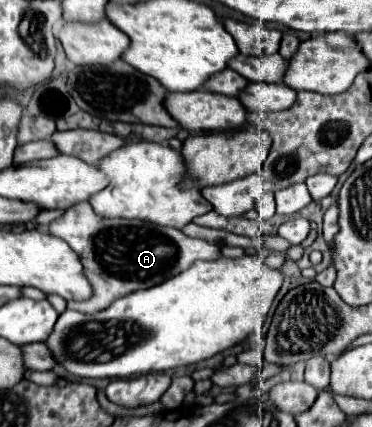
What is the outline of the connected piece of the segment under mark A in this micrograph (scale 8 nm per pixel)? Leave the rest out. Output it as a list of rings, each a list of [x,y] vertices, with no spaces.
[[[86,201],[64,209],[64,213],[48,225],[48,231],[50,231],[50,235],[64,239],[78,253],[78,257],[82,261],[82,267],[84,267],[84,275],[86,275],[88,283],[92,285],[92,297],[90,299],[86,299],[86,301],[68,301],[68,309],[82,311],[82,313],[102,311],[114,299],[118,299],[122,295],[128,295],[128,293],[138,291],[138,289],[148,289],[148,287],[160,285],[160,283],[168,281],[170,277],[186,271],[198,259],[220,259],[222,257],[220,247],[214,245],[214,243],[208,243],[204,239],[194,239],[194,237],[184,235],[180,229],[162,227],[162,225],[148,223],[148,221],[106,219],[106,217],[96,215],[92,211],[90,203],[86,203]]]

